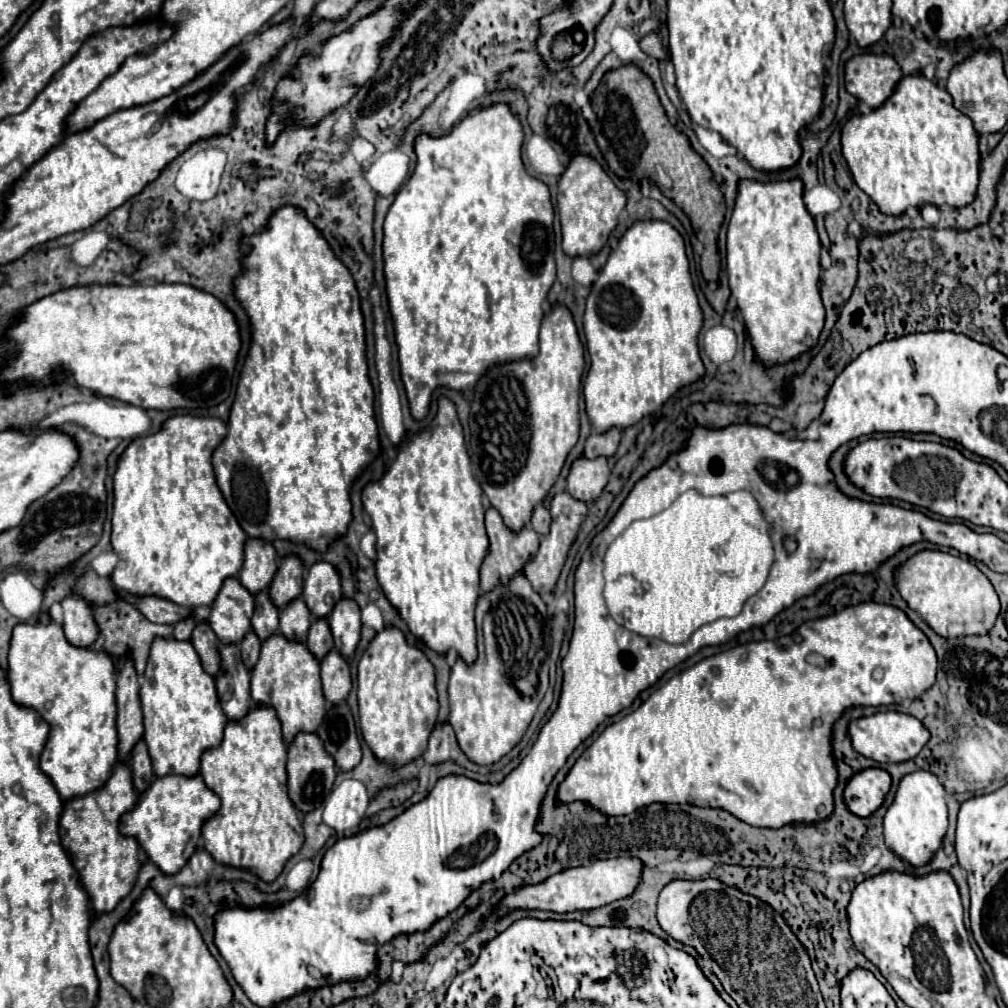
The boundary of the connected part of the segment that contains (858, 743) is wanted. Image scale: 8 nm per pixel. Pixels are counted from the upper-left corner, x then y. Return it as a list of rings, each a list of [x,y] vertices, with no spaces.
[[[883,711],[875,713],[871,717],[861,717],[851,721],[849,725],[853,749],[877,763],[903,763],[919,755],[919,751],[929,741],[931,733],[925,729],[925,725],[911,715],[899,713],[899,711]]]

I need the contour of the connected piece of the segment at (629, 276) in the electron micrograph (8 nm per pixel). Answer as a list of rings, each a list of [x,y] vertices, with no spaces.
[[[637,221],[609,255],[587,297],[583,331],[591,367],[583,383],[583,395],[593,429],[605,433],[611,427],[631,427],[661,409],[661,405],[681,387],[701,379],[705,375],[697,347],[701,327],[703,313],[693,289],[683,237],[665,221]]]

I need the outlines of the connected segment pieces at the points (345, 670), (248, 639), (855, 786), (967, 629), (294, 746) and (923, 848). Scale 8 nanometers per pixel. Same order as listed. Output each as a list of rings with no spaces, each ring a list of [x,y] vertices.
[[[335,649],[321,661],[321,681],[323,681],[325,699],[331,705],[339,705],[347,699],[351,691],[349,665]]]
[[[249,631],[245,635],[245,639],[239,643],[239,649],[241,649],[241,657],[243,657],[243,663],[245,667],[251,671],[259,659],[259,651],[261,651],[261,641],[257,639],[257,635],[253,631]]]
[[[865,769],[853,775],[849,785],[845,787],[845,803],[851,813],[859,817],[869,817],[883,805],[889,789],[891,775],[885,769]]]
[[[921,551],[897,571],[897,589],[913,611],[941,637],[985,635],[993,629],[1001,611],[999,597],[991,581],[975,563],[941,551]]]
[[[299,733],[295,741],[287,747],[289,751],[289,761],[287,761],[287,773],[289,773],[289,797],[293,805],[301,813],[309,813],[317,807],[323,805],[327,795],[331,793],[337,769],[331,759],[331,755],[321,747],[321,739],[313,733]]]
[[[915,771],[901,779],[893,805],[885,815],[885,845],[913,867],[923,867],[931,861],[947,833],[947,803],[945,789],[929,771]]]

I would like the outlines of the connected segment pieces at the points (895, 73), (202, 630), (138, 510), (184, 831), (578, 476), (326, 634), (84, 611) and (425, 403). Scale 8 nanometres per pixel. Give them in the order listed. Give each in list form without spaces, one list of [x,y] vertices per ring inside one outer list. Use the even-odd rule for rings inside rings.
[[[857,55],[845,65],[845,87],[867,107],[881,107],[903,77],[901,67],[889,55]]]
[[[205,623],[195,625],[193,635],[191,635],[191,643],[201,659],[203,669],[211,675],[217,677],[217,671],[221,667],[221,657],[219,657],[219,643],[217,643],[217,635],[213,633],[213,629]]]
[[[177,415],[177,417],[171,417],[163,425],[163,429],[159,433],[135,439],[125,449],[125,453],[119,457],[119,465],[117,465],[117,471],[115,471],[115,477],[113,477],[115,503],[113,503],[113,531],[111,531],[111,545],[113,545],[113,551],[117,553],[117,557],[121,561],[115,567],[111,579],[113,579],[113,583],[115,583],[115,587],[119,591],[123,591],[127,595],[135,595],[135,597],[151,597],[151,595],[155,595],[155,597],[173,601],[177,605],[197,609],[197,607],[211,607],[217,593],[223,587],[223,581],[229,579],[229,577],[237,577],[237,573],[243,567],[243,547],[245,547],[247,535],[245,535],[245,531],[241,531],[237,519],[233,519],[233,513],[229,511],[229,507],[227,507],[227,503],[225,503],[225,499],[223,499],[223,495],[221,495],[221,491],[219,491],[219,487],[217,487],[217,483],[213,479],[213,465],[211,465],[213,451],[223,443],[225,435],[227,435],[227,425],[221,419]]]
[[[167,775],[151,783],[151,787],[139,795],[139,801],[133,811],[121,817],[119,831],[125,837],[139,841],[143,851],[149,855],[149,861],[159,867],[163,875],[173,875],[185,867],[189,857],[195,853],[203,823],[219,811],[221,801],[213,791],[201,783],[201,777],[183,777]]]
[[[605,457],[577,459],[567,477],[567,493],[577,501],[593,505],[609,481],[609,465]]]
[[[315,619],[311,623],[307,641],[305,641],[307,649],[321,661],[331,649],[333,649],[333,637],[331,637],[331,629],[327,625],[325,619]]]
[[[69,595],[61,601],[63,605],[63,633],[65,639],[75,647],[91,647],[99,637],[99,629],[93,619],[93,609],[85,599]]]
[[[499,103],[489,109],[477,109],[471,111],[461,123],[457,123],[451,133],[441,137],[429,137],[421,135],[415,141],[417,151],[417,167],[409,181],[401,187],[401,191],[395,195],[393,205],[389,207],[389,213],[383,223],[383,263],[385,263],[385,295],[389,313],[393,319],[393,331],[395,331],[395,343],[397,343],[397,355],[399,355],[399,373],[401,381],[405,385],[405,393],[409,399],[411,415],[413,419],[421,421],[429,413],[431,395],[437,387],[447,387],[455,391],[467,391],[477,385],[477,381],[495,365],[511,363],[511,361],[523,361],[533,359],[539,353],[539,325],[543,319],[543,301],[547,299],[547,293],[555,281],[555,239],[553,239],[553,205],[549,189],[543,181],[531,177],[521,159],[521,143],[523,143],[523,131],[521,123],[515,115],[511,115],[509,107]]]

